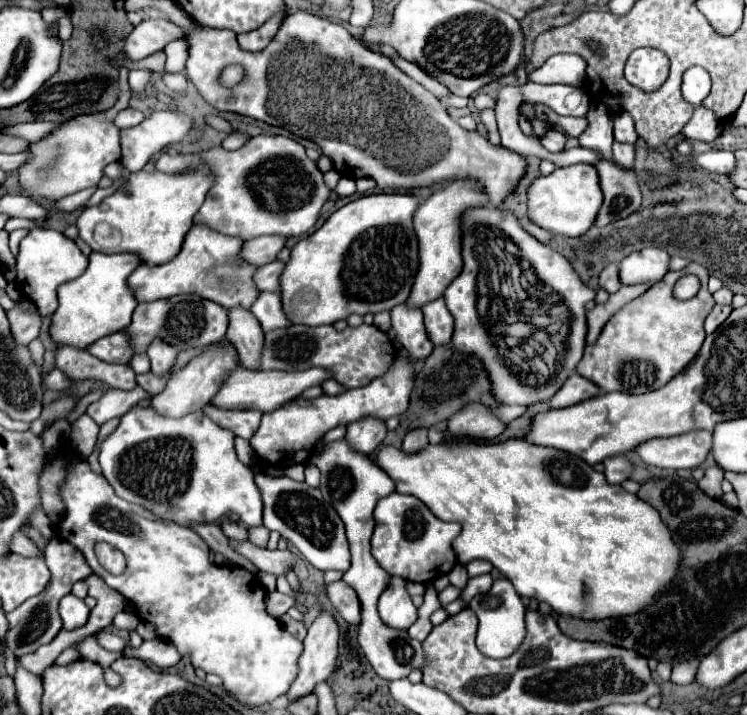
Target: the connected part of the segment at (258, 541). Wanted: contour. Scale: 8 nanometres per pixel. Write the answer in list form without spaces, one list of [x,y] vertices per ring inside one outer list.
[[[263,525],[251,527],[251,529],[249,529],[249,541],[255,543],[257,547],[265,547],[267,541],[269,541],[269,531],[267,531],[267,527],[263,527]]]

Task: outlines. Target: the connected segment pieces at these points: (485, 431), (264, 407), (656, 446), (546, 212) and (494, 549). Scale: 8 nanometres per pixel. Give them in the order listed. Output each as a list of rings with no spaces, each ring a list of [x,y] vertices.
[[[469,403],[449,419],[451,435],[467,435],[479,439],[493,439],[505,431],[505,423],[483,403]]]
[[[243,367],[235,369],[219,393],[213,397],[213,405],[221,409],[257,409],[257,411],[273,411],[279,405],[299,397],[309,387],[321,387],[327,379],[331,379],[331,371],[323,367],[311,367],[309,371],[247,371]]]
[[[691,431],[675,437],[659,437],[639,443],[635,453],[645,465],[667,469],[693,469],[699,467],[711,451],[709,431]]]
[[[587,163],[557,167],[551,175],[535,179],[535,183],[529,187],[529,219],[549,233],[565,237],[581,237],[587,233],[595,223],[601,205],[603,191],[599,187],[599,173]]]
[[[447,439],[437,445],[427,445],[427,451],[419,451],[419,455],[403,455],[403,449],[383,445],[379,449],[375,461],[395,481],[395,491],[421,499],[443,521],[459,521],[461,523],[463,529],[461,529],[459,537],[453,541],[453,549],[455,549],[459,563],[467,565],[473,559],[491,561],[493,567],[497,567],[503,573],[503,577],[507,577],[513,583],[513,587],[517,589],[517,593],[521,597],[547,601],[557,613],[567,613],[567,615],[575,615],[575,617],[583,617],[583,619],[607,619],[607,617],[631,615],[631,613],[637,613],[639,609],[645,609],[657,593],[661,593],[663,589],[667,589],[671,585],[671,579],[677,575],[679,559],[681,559],[679,547],[673,543],[671,531],[667,531],[665,523],[659,519],[659,513],[649,503],[643,503],[637,495],[623,491],[621,485],[609,485],[605,481],[603,473],[597,473],[591,465],[587,465],[577,455],[557,451],[553,447],[535,445],[535,443],[529,443],[527,439],[507,439],[503,443],[491,443],[491,445],[463,441],[463,439],[459,439],[459,441]]]

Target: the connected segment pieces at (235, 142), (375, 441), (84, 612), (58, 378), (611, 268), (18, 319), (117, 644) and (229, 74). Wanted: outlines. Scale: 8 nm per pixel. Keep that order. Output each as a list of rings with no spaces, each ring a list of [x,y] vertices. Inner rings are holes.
[[[235,131],[235,133],[231,133],[231,135],[223,141],[223,147],[229,149],[229,151],[239,149],[239,147],[243,147],[243,143],[249,141],[249,137],[251,137],[251,135],[247,135],[247,133],[243,133],[243,131]]]
[[[367,417],[367,419],[359,419],[355,423],[349,423],[345,437],[355,451],[371,455],[383,443],[385,435],[387,435],[385,421]]]
[[[69,593],[69,595],[65,595],[59,601],[59,615],[63,619],[63,629],[71,631],[71,629],[83,627],[87,623],[87,619],[89,619],[89,607],[85,605],[83,599],[79,599],[73,593]]]
[[[53,369],[43,375],[43,387],[53,389],[53,391],[67,391],[71,387],[71,379],[67,379],[67,375],[63,375],[63,371]]]
[[[607,265],[607,267],[603,269],[603,273],[599,275],[599,285],[601,285],[601,289],[605,289],[607,293],[615,293],[615,291],[621,287],[617,265]]]
[[[17,305],[7,313],[7,319],[9,319],[15,343],[27,347],[33,339],[37,339],[39,327],[41,327],[41,315],[37,311],[27,311],[27,309],[21,309],[21,305]]]
[[[101,631],[101,633],[97,633],[95,637],[97,637],[97,643],[99,643],[103,649],[107,649],[107,651],[121,651],[121,649],[125,647],[125,641],[123,641],[121,637],[109,633],[109,631]]]
[[[227,67],[227,71],[221,73],[221,83],[231,87],[243,79],[243,69],[241,67]]]

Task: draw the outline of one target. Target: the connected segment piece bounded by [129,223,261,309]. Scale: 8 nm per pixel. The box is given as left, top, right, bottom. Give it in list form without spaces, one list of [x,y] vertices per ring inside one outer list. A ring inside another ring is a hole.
[[[193,225],[185,237],[181,253],[175,259],[151,267],[139,265],[129,279],[129,285],[135,291],[139,303],[167,299],[179,293],[195,293],[203,299],[219,303],[225,309],[251,309],[251,303],[255,303],[255,295],[261,293],[253,281],[253,275],[259,267],[247,265],[247,261],[241,257],[243,243],[243,239],[221,235],[217,231],[211,231],[211,227],[207,225]]]

